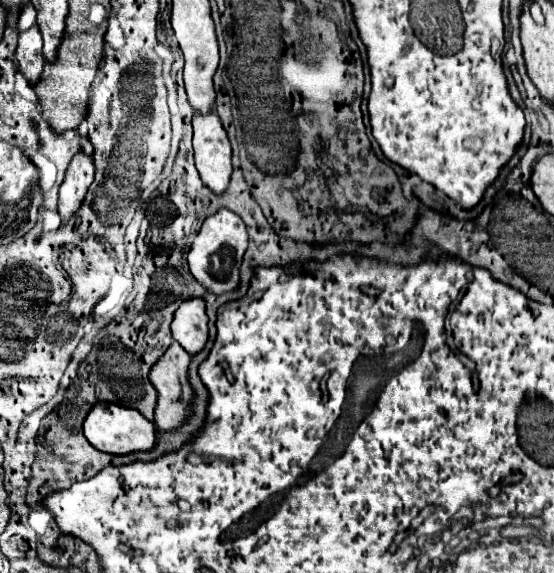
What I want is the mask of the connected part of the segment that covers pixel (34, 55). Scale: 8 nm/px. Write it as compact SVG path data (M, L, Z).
M30 28L18 36L18 48L16 48L16 70L24 74L24 78L34 86L40 78L44 66L42 56L42 36L38 28Z

